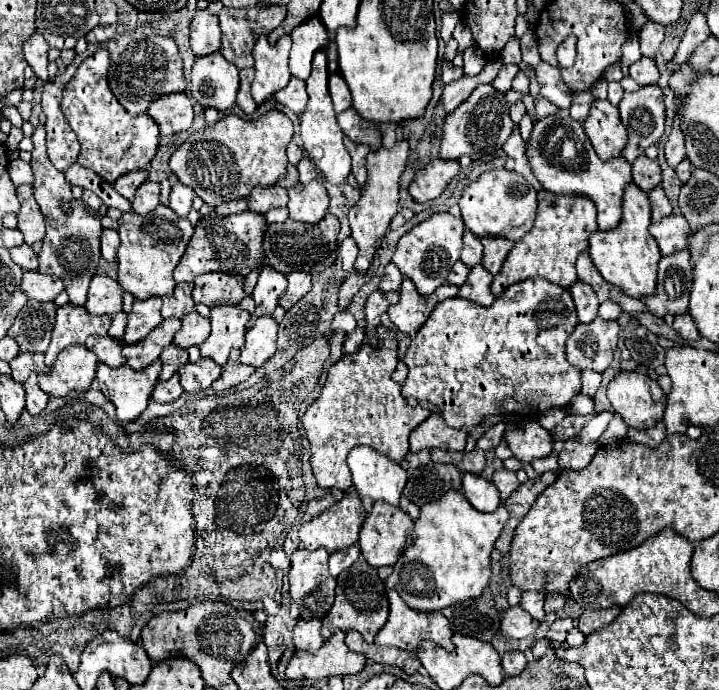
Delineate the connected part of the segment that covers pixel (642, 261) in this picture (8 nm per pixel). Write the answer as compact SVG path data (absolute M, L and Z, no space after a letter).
M629 183L625 187L621 207L623 207L623 215L617 227L609 231L599 229L589 237L589 255L605 281L621 287L629 297L639 299L655 291L657 261L661 257L657 241L647 231L651 223L651 201L643 189L639 189L635 183Z

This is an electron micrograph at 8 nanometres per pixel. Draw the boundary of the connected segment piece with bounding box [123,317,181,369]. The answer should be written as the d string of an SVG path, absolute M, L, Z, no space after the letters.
M173 317L163 319L161 325L157 325L143 341L135 345L125 345L123 355L127 359L127 365L131 369L143 369L151 365L159 357L161 349L173 341L173 335L179 331L179 327L181 327L179 319Z

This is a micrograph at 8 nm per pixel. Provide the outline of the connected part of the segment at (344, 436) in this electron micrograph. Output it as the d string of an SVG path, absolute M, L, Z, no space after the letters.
M391 331L391 343L369 345L363 343L353 355L343 355L331 365L321 395L307 407L303 415L303 427L311 443L311 469L319 487L347 489L351 485L351 473L347 467L347 455L357 445L369 445L399 463L409 451L409 433L429 417L429 409L411 407L399 391L399 385L391 381L391 373L397 365L397 339Z

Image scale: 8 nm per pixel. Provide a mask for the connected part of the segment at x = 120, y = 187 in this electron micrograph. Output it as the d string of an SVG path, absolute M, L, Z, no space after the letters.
M137 169L135 173L127 173L127 175L119 177L119 179L113 183L113 187L115 187L115 191L117 191L119 195L123 195L125 199L131 201L133 195L135 195L135 191L137 191L137 187L139 187L145 179L147 179L147 171Z

